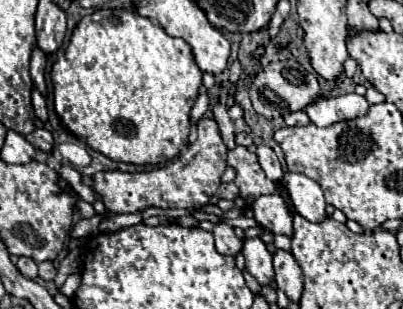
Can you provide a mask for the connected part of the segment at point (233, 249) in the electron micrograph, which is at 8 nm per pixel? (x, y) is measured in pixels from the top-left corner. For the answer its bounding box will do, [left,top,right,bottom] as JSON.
[213,221,243,257]

